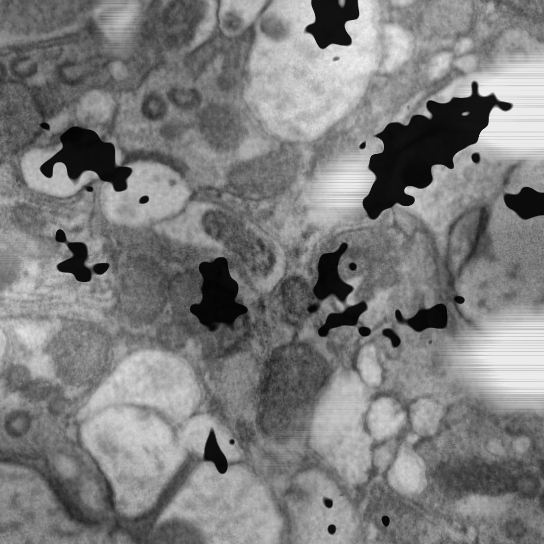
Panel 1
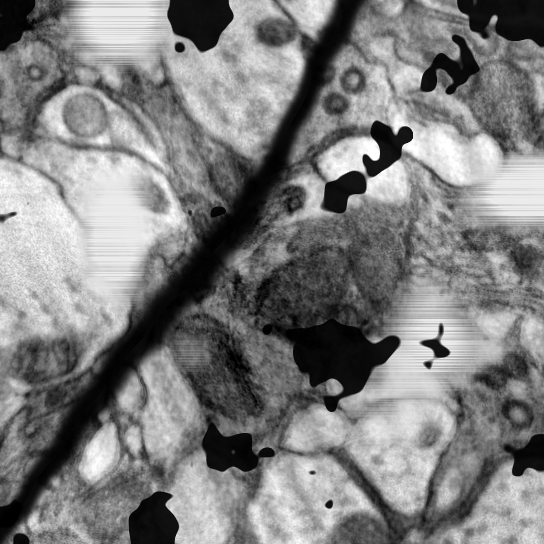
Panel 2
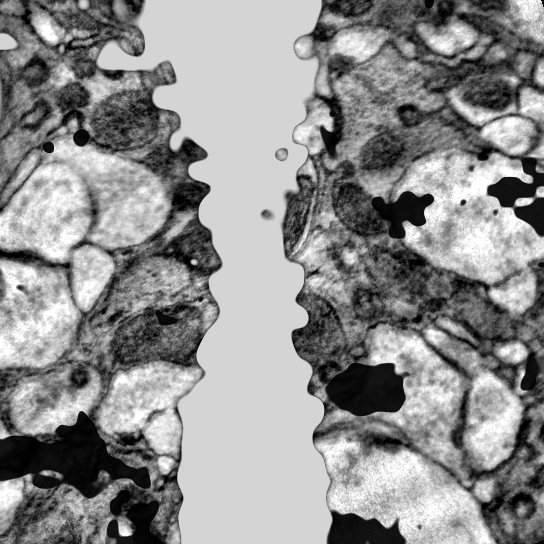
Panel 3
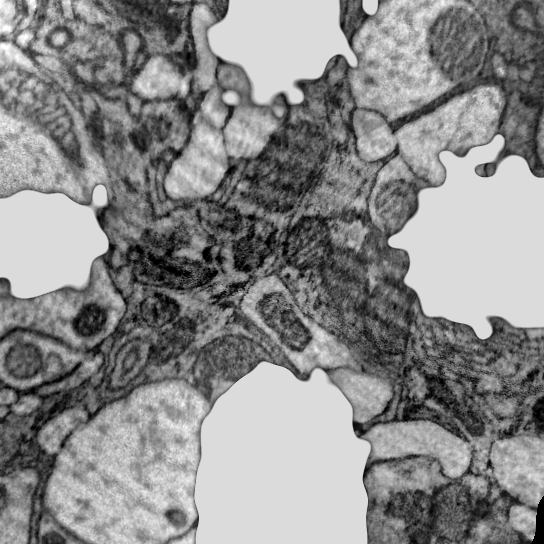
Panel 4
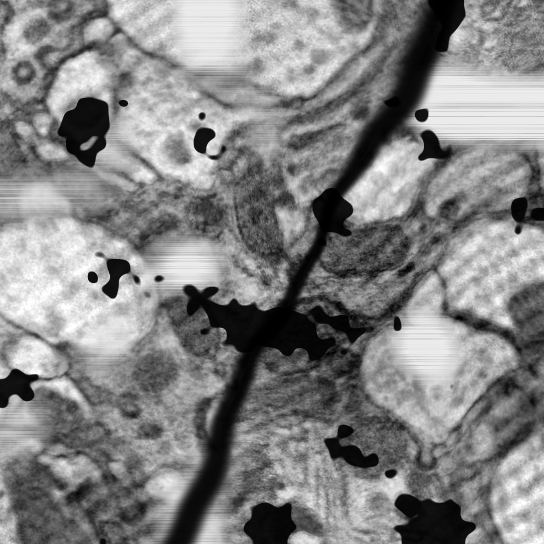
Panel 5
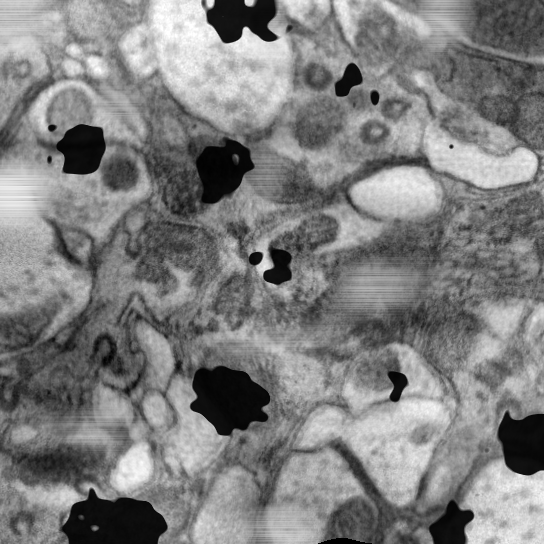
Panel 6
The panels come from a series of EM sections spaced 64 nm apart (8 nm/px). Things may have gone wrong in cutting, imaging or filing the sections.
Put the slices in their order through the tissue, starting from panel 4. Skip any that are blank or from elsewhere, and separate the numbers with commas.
4, 6, 2, 1, 5, 3

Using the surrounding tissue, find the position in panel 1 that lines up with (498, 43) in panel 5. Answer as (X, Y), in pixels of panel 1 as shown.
(453, 543)

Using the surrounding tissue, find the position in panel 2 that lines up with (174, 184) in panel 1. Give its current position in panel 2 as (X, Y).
(336, 157)

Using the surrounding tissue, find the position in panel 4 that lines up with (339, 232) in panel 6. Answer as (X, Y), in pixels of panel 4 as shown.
(316, 342)

